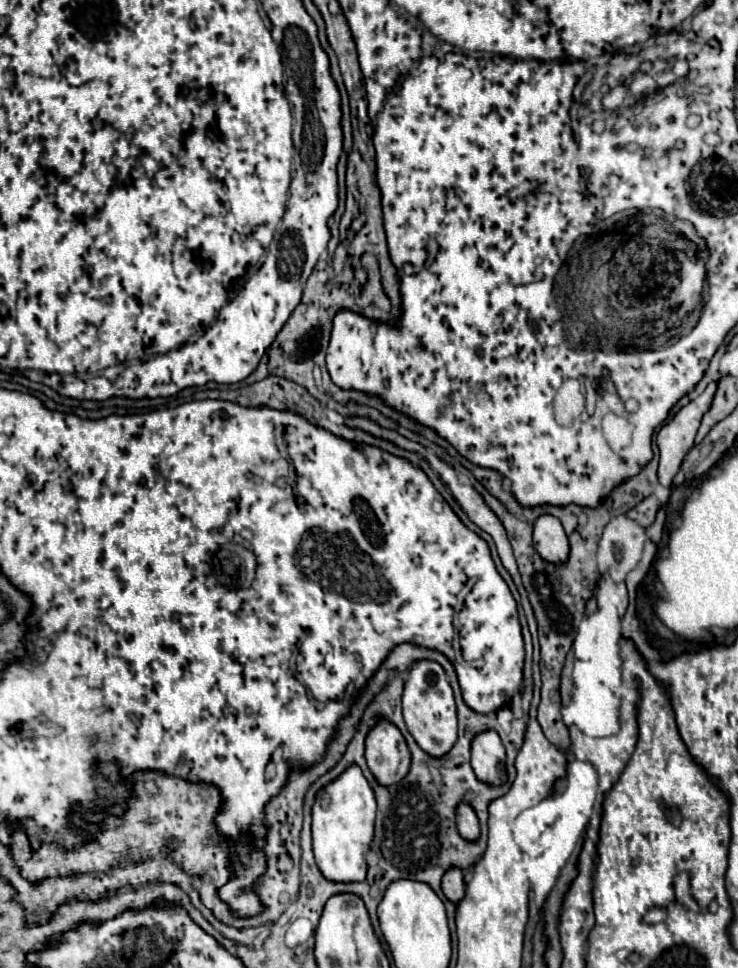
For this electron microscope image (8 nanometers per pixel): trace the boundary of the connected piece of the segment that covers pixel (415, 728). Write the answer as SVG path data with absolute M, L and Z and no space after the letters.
M418 661L412 665L404 687L402 709L404 709L406 727L414 737L414 741L418 743L418 747L424 753L432 755L434 759L442 759L444 755L448 755L448 751L454 747L458 739L458 721L456 721L456 703L452 687L446 679L444 669L438 663Z

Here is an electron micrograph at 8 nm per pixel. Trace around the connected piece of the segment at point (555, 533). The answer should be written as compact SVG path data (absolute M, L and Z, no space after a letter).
M542 515L534 523L534 547L548 563L564 563L568 559L568 537L564 535L560 519Z

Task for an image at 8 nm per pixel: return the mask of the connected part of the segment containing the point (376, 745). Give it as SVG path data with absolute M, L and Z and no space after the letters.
M380 721L366 737L368 769L378 783L394 785L408 773L410 751L402 733L388 721Z

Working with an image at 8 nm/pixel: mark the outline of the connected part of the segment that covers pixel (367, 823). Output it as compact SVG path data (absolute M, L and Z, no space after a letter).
M358 765L348 767L336 781L318 793L312 809L312 845L316 863L328 881L354 883L366 879L366 853L374 839L376 799Z

